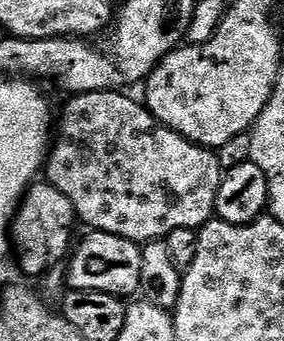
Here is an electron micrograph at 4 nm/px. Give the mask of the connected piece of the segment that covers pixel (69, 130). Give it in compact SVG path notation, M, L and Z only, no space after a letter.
M90 92L80 96L71 96L68 104L64 106L63 113L58 113L57 127L53 132L53 139L49 145L49 151L45 161L45 180L52 184L69 202L73 202L73 210L80 221L83 220L88 225L88 229L105 234L120 236L126 240L132 240L140 246L151 243L152 240L164 239L173 230L185 230L186 228L200 229L208 220L215 216L215 203L217 202L217 190L223 181L225 169L219 165L219 157L210 148L203 148L199 144L189 142L181 134L174 132L172 128L167 128L159 123L155 116L142 103L130 100L130 95L123 92Z

